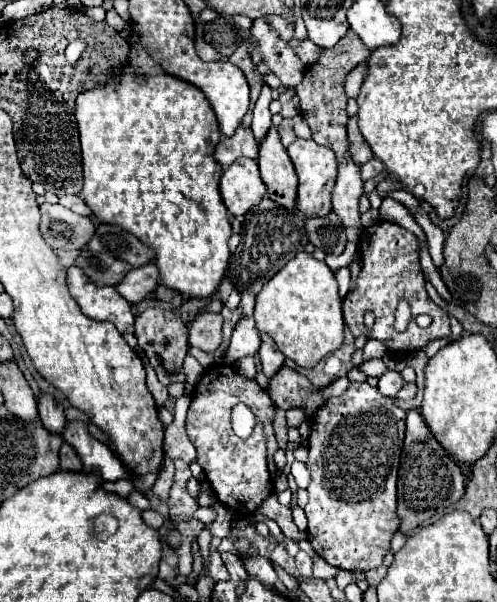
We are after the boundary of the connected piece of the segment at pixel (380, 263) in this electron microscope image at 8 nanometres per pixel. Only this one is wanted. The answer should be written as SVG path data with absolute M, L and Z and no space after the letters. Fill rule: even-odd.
M376 221L360 235L360 253L362 253L362 271L356 279L354 289L344 297L342 311L344 311L344 323L352 331L354 337L360 333L368 333L370 339L380 339L388 343L390 353L394 355L412 355L418 349L422 349L426 343L434 339L442 339L450 335L450 321L444 309L440 309L426 293L426 279L420 267L420 243L408 229L392 223L392 221ZM400 299L408 299L412 305L412 321L404 333L398 333L394 329L394 313ZM364 313L374 313L374 327L368 331L364 327ZM420 313L426 313L432 317L430 327L422 329L416 325L416 317Z

